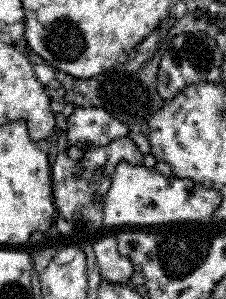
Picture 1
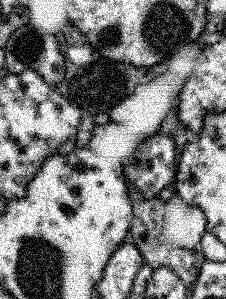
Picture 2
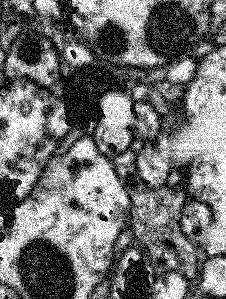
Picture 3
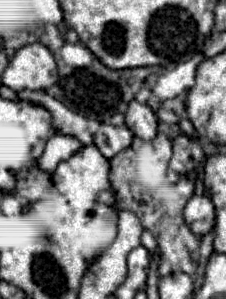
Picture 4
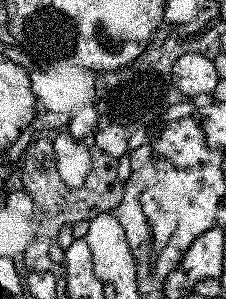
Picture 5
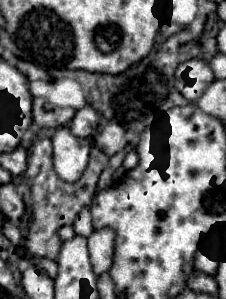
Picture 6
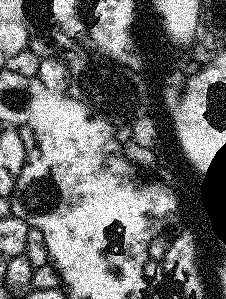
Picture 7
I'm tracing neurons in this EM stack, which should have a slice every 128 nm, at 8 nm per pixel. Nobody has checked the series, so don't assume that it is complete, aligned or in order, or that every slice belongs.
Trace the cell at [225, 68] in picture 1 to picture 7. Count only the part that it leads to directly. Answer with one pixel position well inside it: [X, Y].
[26, 64]

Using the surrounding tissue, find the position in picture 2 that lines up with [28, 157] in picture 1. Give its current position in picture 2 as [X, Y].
[198, 142]

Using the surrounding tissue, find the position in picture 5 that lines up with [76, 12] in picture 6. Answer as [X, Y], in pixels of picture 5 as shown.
[76, 12]

